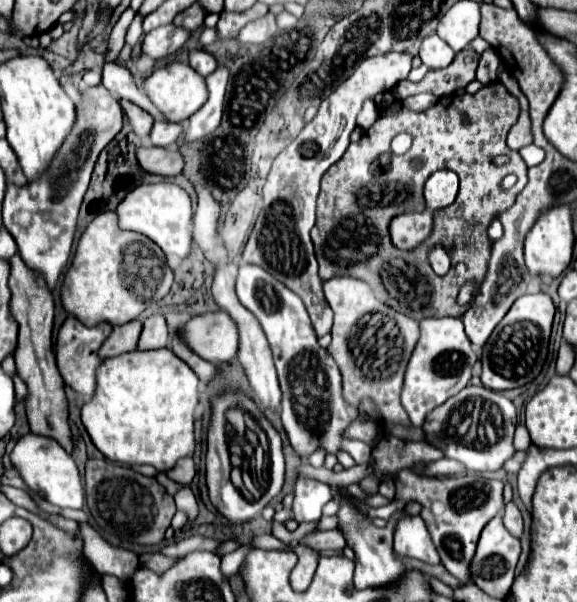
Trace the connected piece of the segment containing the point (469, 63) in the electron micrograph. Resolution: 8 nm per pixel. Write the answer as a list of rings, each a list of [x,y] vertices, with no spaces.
[[[465,48],[455,56],[455,60],[447,68],[429,70],[421,82],[403,80],[397,84],[393,94],[397,100],[403,100],[407,96],[427,92],[427,90],[431,90],[439,98],[453,94],[455,90],[465,88],[469,82],[475,80],[477,62],[479,62],[479,54],[473,48]]]

